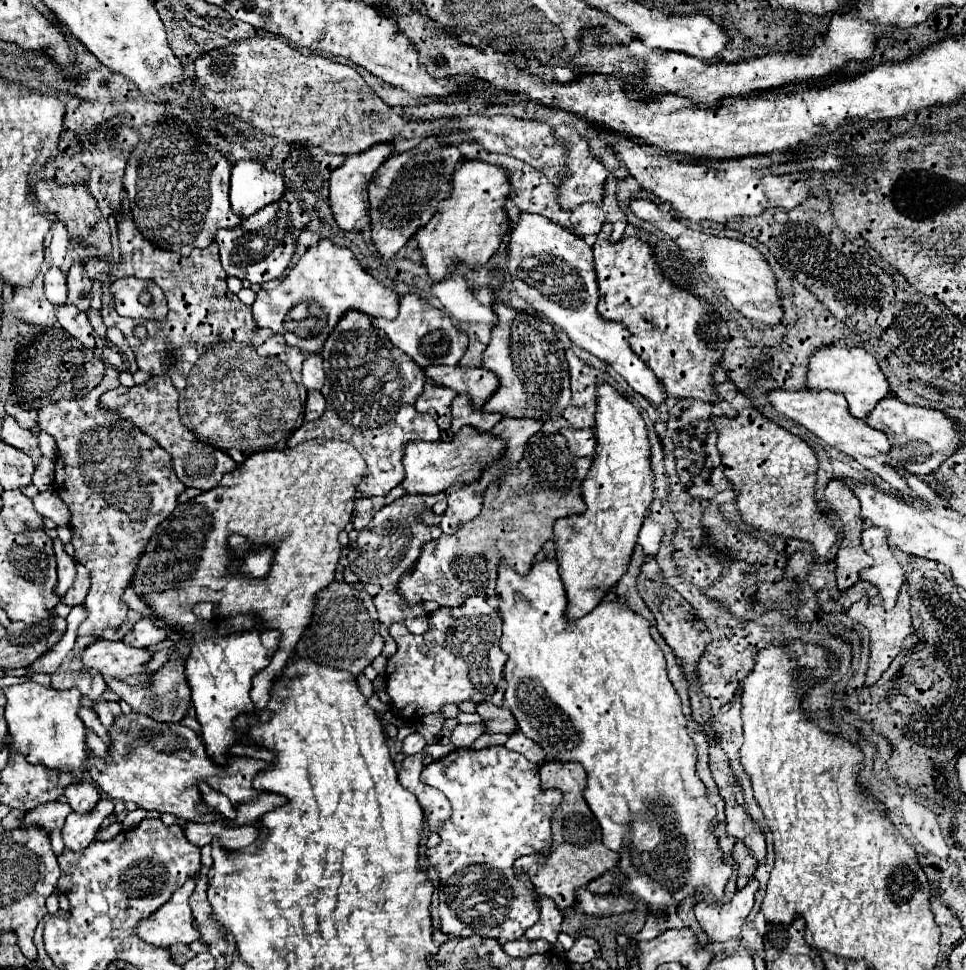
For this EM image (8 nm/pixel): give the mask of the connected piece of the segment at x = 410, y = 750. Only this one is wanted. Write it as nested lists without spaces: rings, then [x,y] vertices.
[[[413,733],[413,735],[405,737],[401,751],[403,751],[405,757],[411,757],[411,755],[415,755],[415,753],[421,753],[421,751],[425,749],[425,745],[427,745],[425,739],[423,739],[419,733]]]

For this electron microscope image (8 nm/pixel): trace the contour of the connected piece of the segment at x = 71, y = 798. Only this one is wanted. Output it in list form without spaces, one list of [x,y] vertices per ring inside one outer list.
[[[79,783],[79,785],[69,785],[65,789],[65,797],[67,803],[71,805],[71,809],[75,813],[89,813],[91,809],[95,809],[97,801],[101,799],[99,791],[95,789],[95,785],[91,783]]]

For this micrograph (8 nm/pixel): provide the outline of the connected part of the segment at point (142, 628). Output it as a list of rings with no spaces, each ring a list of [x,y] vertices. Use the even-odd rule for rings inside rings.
[[[141,619],[133,625],[131,631],[127,631],[127,635],[123,637],[123,643],[135,645],[135,647],[149,647],[163,641],[165,637],[167,637],[165,629],[157,629],[151,623],[151,619]]]

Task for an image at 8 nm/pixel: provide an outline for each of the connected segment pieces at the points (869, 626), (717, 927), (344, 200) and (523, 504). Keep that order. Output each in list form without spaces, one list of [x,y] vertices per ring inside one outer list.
[[[901,587],[899,599],[891,611],[883,611],[879,597],[873,599],[861,599],[851,605],[847,611],[847,617],[859,625],[863,625],[869,631],[869,669],[865,673],[865,687],[871,687],[881,673],[889,667],[889,663],[895,659],[895,655],[901,651],[901,641],[911,633],[911,615],[909,615],[909,593],[907,587]]]
[[[755,879],[749,881],[747,887],[737,891],[733,895],[731,903],[727,903],[727,905],[707,905],[697,895],[699,901],[695,903],[695,917],[701,925],[701,929],[707,933],[709,941],[721,943],[721,941],[729,941],[739,935],[753,903],[755,903],[757,889],[759,889],[759,883]]]
[[[373,145],[371,149],[367,149],[365,153],[357,153],[357,155],[349,155],[345,159],[345,163],[341,167],[337,167],[331,173],[329,179],[329,205],[335,217],[335,223],[341,231],[351,231],[353,225],[367,215],[369,209],[369,201],[367,201],[367,183],[371,179],[371,175],[377,171],[377,167],[391,155],[389,145]]]
[[[537,433],[527,441],[525,465],[519,463],[519,475],[509,475],[483,503],[483,511],[465,523],[453,535],[441,535],[437,541],[423,543],[419,561],[399,581],[397,589],[407,605],[435,601],[445,607],[457,607],[471,595],[495,597],[497,569],[509,565],[519,575],[527,575],[533,557],[553,535],[553,523],[559,517],[583,513],[581,483],[591,467],[591,457],[573,457],[561,433]]]

